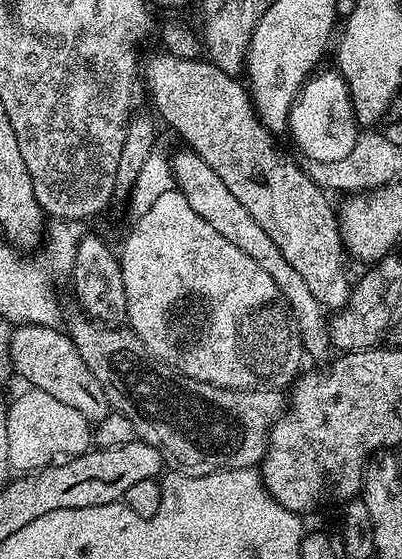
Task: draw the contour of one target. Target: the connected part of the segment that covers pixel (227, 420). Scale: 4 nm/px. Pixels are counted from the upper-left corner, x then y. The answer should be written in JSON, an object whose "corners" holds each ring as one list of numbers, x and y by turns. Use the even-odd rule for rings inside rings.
{"corners":[[79,316,66,322,66,333,76,345,81,360,94,372,94,380,102,384,102,392,106,392,109,407,115,413,126,416,130,424,134,424,137,439,154,448,164,457,165,463,174,468,175,473,201,478,219,470,246,470,259,467,268,450,268,433,272,431,272,423,284,413,286,398,272,388,254,390,231,390,214,384,199,382,193,378,185,378,170,367,161,365,155,356,142,344,140,337,131,328,117,328,112,324,93,322,87,316]]}

